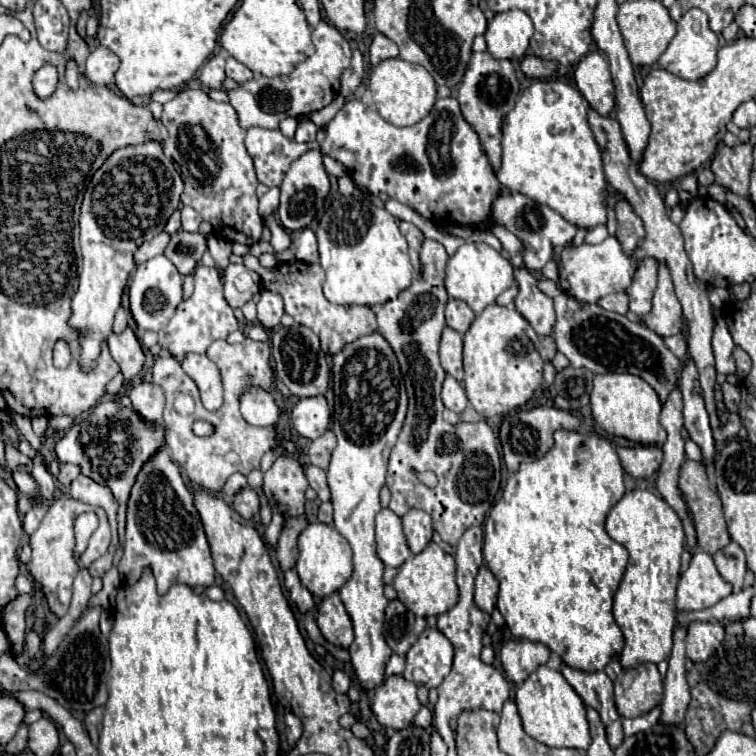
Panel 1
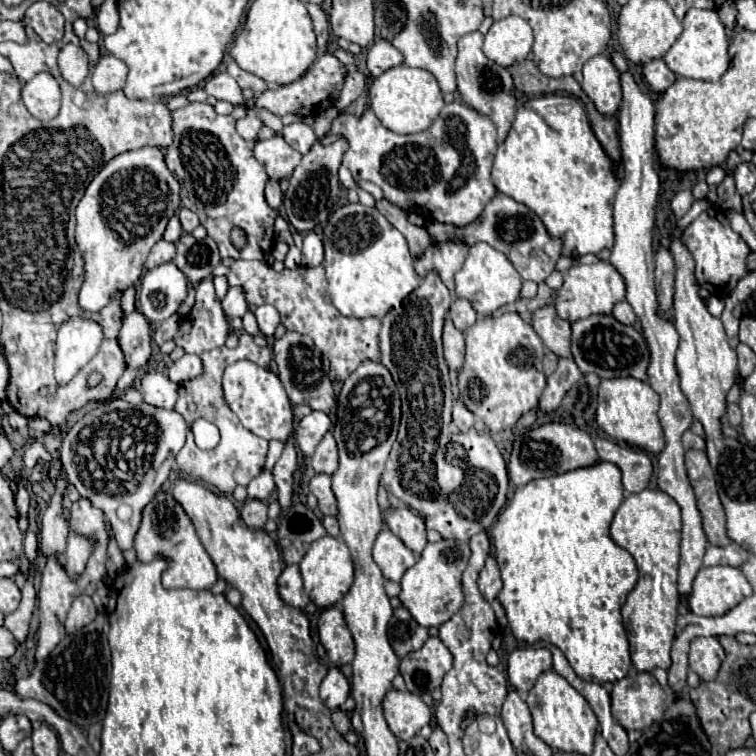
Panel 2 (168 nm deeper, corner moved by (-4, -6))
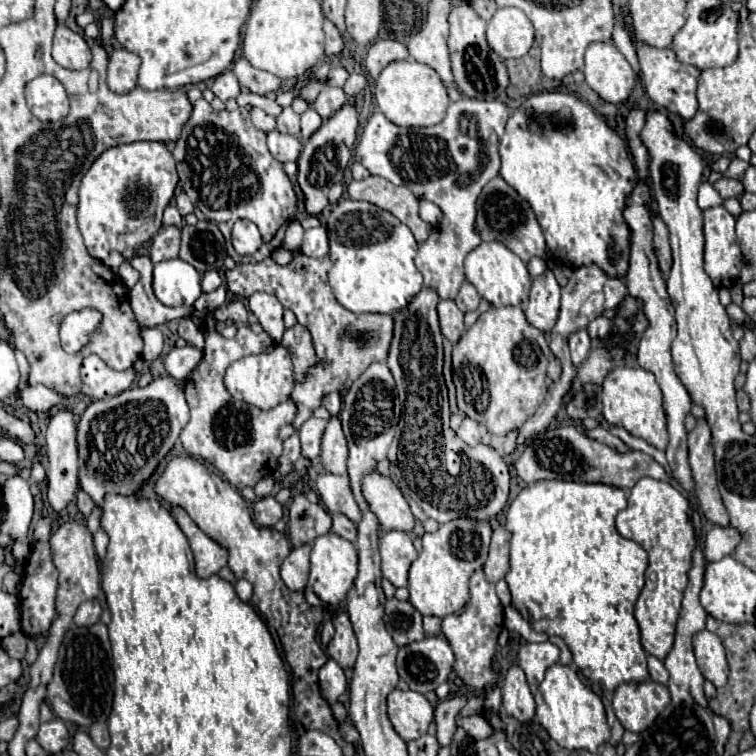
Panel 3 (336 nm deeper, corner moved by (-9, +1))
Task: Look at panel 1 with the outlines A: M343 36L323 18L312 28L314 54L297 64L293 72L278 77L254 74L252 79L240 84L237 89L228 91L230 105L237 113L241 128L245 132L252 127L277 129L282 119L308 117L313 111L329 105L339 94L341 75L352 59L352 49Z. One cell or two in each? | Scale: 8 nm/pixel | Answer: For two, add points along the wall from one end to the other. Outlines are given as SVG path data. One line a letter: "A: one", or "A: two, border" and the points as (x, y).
A: one

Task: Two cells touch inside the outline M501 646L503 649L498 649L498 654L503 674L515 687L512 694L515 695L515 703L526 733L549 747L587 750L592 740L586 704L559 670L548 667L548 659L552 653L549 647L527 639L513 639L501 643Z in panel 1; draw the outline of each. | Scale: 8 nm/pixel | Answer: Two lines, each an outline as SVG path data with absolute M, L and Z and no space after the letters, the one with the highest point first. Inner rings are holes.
M513 639L501 643L503 649L498 649L504 676L513 687L522 685L529 675L540 665L546 665L550 654L547 645L527 639Z
M540 665L522 685L515 687L515 703L526 733L539 743L549 747L571 747L587 750L591 744L591 735L586 717L586 704L579 694L566 681L563 674L548 665Z

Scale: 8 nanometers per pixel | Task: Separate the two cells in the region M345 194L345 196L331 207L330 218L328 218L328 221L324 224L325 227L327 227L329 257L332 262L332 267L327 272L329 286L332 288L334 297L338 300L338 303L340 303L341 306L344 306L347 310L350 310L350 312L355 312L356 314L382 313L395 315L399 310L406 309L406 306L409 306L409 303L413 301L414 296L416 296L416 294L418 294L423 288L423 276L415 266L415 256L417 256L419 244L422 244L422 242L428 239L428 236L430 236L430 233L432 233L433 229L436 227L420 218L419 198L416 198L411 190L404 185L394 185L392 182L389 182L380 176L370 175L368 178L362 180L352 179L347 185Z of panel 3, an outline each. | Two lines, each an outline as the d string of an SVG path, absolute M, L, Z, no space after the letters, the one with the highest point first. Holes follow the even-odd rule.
M370 175L368 178L364 178L362 180L352 179L352 181L347 185L345 194L352 200L370 202L370 204L374 204L374 206L378 206L378 208L382 208L382 210L387 210L387 212L396 216L400 222L406 224L406 226L410 228L410 231L412 231L412 235L414 235L418 245L428 239L430 233L432 233L433 229L436 228L432 226L432 224L429 224L429 222L420 218L419 198L416 198L416 196L412 194L411 190L406 188L404 185L394 185L392 182L389 182L380 176Z
M343 196L331 207L326 224L329 240L329 257L332 267L327 272L329 286L341 306L356 314L382 313L395 315L406 309L414 296L423 288L423 276L415 266L415 256L419 248L410 228L387 210L382 210L370 202L352 200Z

